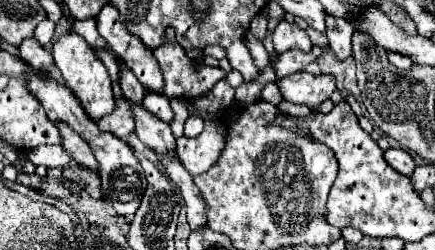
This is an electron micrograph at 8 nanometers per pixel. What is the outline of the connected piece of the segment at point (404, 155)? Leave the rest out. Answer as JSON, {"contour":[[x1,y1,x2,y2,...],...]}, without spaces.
{"contour":[[388,148,388,150,384,152,384,160,386,160,396,172,406,174,406,176,410,176,410,174,414,172,414,168,416,168,412,156,410,156,406,150,400,150,400,148]]}

